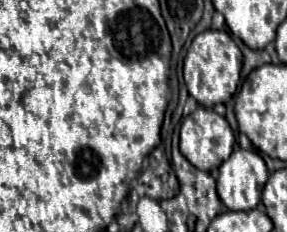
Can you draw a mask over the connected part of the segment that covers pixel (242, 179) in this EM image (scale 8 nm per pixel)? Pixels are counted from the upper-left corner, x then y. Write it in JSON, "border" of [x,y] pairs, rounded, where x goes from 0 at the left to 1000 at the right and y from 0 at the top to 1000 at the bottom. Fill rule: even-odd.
{"border":[[[819,642],[763,720],[756,832],[798,909],[875,909],[909,866],[937,746],[923,694],[889,651]]]}

